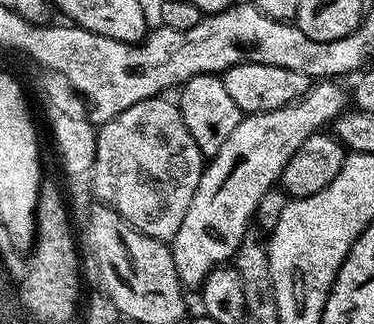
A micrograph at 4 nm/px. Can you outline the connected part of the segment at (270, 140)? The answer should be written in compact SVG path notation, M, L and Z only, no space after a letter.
M316 80L309 85L308 90L297 102L292 102L289 106L241 117L238 128L234 128L234 133L227 138L226 144L222 144L218 153L205 165L198 180L198 188L194 192L194 200L190 200L190 208L186 208L182 228L178 228L178 232L172 237L170 249L174 268L183 286L199 288L215 266L225 265L229 260L235 259L236 249L253 225L259 200L279 183L282 168L286 168L290 156L294 156L294 152L302 148L302 140L306 140L311 134L323 131L339 114L344 113L346 90L343 90L340 84L336 80Z

